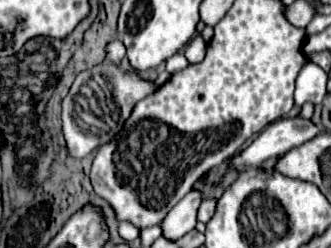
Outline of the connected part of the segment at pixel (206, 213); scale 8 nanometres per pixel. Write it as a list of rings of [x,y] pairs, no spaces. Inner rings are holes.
[[[204,200],[198,208],[198,222],[208,222],[214,214],[214,208],[216,208],[216,200]]]

